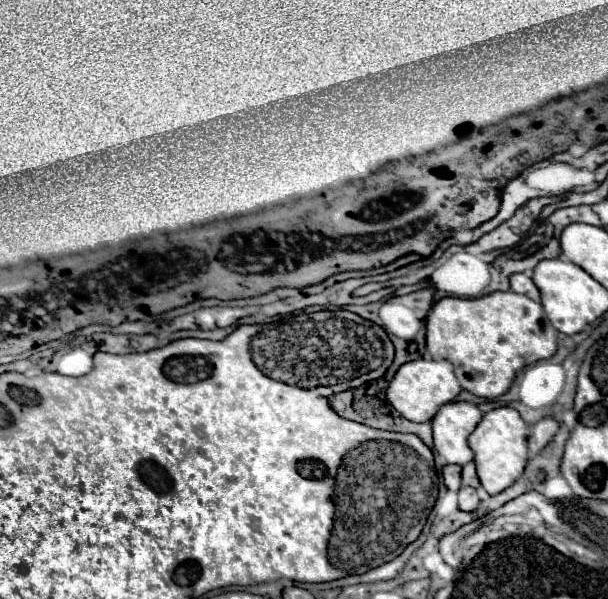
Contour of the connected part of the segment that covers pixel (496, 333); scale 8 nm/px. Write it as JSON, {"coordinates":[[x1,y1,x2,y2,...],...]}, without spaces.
{"coordinates":[[492,292,480,298,442,298,426,316,426,350,434,360,448,360,454,364,460,386,480,398,502,396,518,370,524,366,550,358,556,352,558,332,548,322,542,304,516,292]]}

